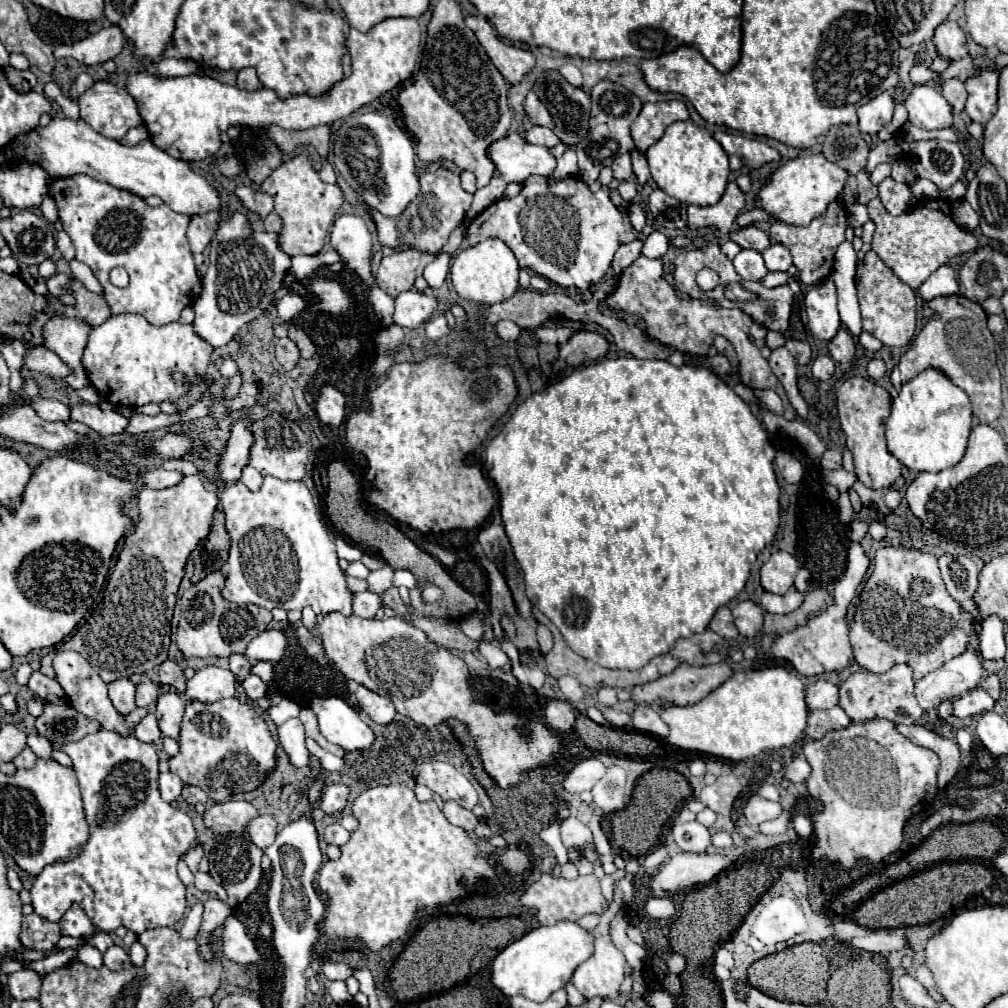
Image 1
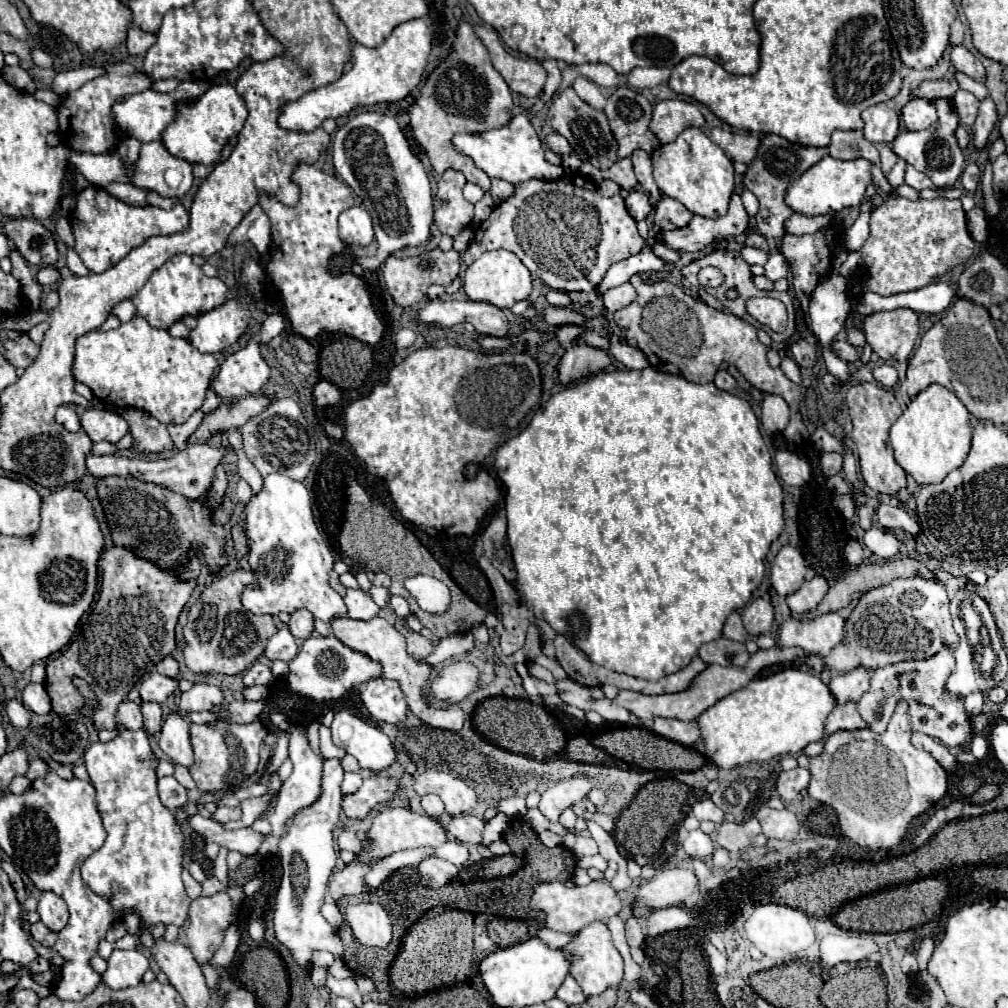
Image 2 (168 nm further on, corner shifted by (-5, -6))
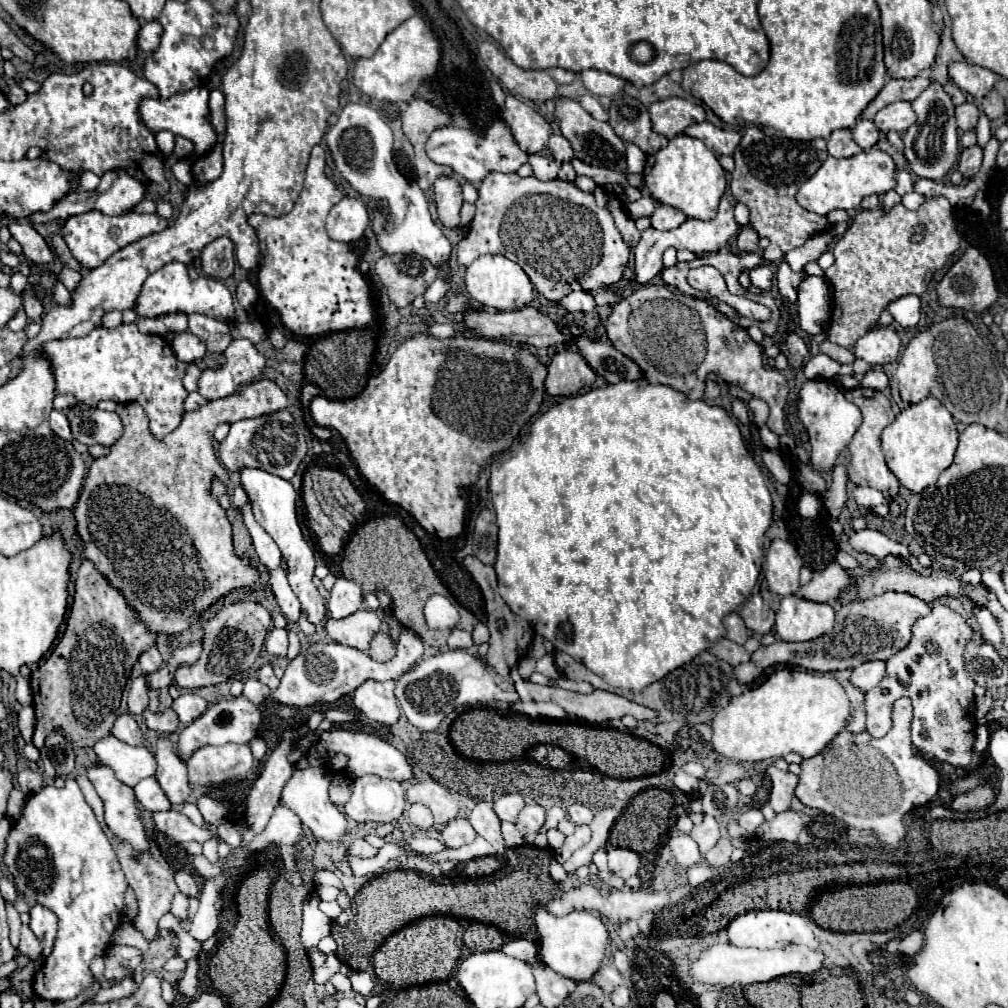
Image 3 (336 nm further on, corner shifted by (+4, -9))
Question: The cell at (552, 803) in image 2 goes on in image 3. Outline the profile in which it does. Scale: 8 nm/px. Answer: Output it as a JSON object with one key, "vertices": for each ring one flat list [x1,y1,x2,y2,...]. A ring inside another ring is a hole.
{"vertices":[[529,804,523,808,523,812,517,818,517,828,524,837,524,842,528,846,534,846,534,840,539,828,545,822,547,810,541,804]]}

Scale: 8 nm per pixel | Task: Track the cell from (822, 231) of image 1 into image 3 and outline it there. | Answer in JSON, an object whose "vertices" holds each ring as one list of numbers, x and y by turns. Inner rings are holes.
{"vertices":[[781,262,777,270,779,294,785,296,789,302,797,302,797,288,803,282,803,278,805,278,803,272,793,272,787,262]]}

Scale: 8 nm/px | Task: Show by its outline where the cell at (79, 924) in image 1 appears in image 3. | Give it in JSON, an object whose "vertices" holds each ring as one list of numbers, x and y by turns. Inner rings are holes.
{"vertices":[[71,778,65,780,63,788,43,786,41,792,29,796,19,820,13,822,5,842,7,842,7,848,3,854,3,864,13,876,17,890,25,896,33,896,37,904,43,904,45,908,53,910,59,918,59,930,53,944,53,952,47,956,45,964,35,974,33,992,53,1002,71,1000,93,982,89,962,95,956,105,954,113,930,121,924,127,880,119,866,115,850,107,834,103,832,101,824,97,822,91,806,85,802,77,782]]}

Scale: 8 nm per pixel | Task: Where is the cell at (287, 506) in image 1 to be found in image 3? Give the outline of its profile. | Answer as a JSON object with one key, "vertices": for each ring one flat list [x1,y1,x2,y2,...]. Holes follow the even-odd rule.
{"vertices":[[245,468,245,470,241,470,241,486,245,488,247,496,253,502,253,514,255,514,257,522,275,540,275,544,279,546,279,550,283,554,283,560,287,562,287,580,291,584,291,590,299,598,303,612,307,614,307,620,315,626,323,624,323,620,327,616,327,606,325,606,325,598,319,594,319,590,313,584,315,549,303,538,301,526,299,526,299,520,297,520,297,506,295,506,297,492,295,492,293,484,279,478,279,476,269,474,265,470]]}

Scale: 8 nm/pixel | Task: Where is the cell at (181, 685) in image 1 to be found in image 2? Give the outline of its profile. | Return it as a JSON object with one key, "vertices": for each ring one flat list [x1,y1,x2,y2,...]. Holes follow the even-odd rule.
{"vertices":[[164,657,158,665,156,665,156,669,158,669,158,673,162,673,162,675,168,675,168,677,178,677,178,661,174,659,174,657]]}

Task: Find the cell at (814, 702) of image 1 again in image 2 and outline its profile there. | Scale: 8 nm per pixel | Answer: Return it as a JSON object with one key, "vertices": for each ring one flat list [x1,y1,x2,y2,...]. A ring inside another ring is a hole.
{"vertices":[[856,667,854,671,834,677,830,681,830,689,832,689,838,703,860,699,870,687,870,677,872,677,872,669]]}

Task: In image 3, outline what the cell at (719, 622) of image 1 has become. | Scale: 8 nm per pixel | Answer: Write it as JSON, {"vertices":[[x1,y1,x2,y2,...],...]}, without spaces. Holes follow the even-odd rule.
{"vertices":[[727,614,725,618,723,618,723,626,725,626,725,630,727,630,727,638,731,640,731,642,737,642,737,644,745,644,745,640,747,640,747,628,745,628,745,624,743,624,743,620,739,618,739,614]]}

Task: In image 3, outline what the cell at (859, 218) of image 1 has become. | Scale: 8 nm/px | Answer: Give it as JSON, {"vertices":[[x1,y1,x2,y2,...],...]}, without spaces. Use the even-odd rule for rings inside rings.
{"vertices":[[931,82,931,86,917,100,913,100,913,110,917,112,917,122,903,136,905,158,909,162,909,168,919,178,943,180,959,156,957,124,953,114,955,106,949,94,943,92,943,86,939,82]]}

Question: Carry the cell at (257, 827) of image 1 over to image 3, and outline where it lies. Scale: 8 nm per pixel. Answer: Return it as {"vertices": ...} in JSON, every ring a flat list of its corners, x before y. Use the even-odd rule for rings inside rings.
{"vertices":[[167,810,167,812,155,812,153,814,155,826,159,832,167,834,171,840,185,844,185,842,199,842,205,844,207,840,213,838,213,832,203,828,203,826,195,826,185,814,177,812,177,810]]}

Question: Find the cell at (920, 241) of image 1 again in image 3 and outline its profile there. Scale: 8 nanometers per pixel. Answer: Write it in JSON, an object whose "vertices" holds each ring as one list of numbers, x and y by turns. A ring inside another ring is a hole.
{"vertices":[[943,196,923,202,919,210,907,210,903,204,893,206,889,212,885,212,883,208,859,210,851,220,849,230,833,248,835,264,825,270,825,280,833,286,833,316,831,316,831,326,827,330,827,340,843,348,853,348,855,342,877,322,879,314,885,310,889,302,905,294,921,296,927,290,933,274,939,268,943,268,947,260,959,250,959,240,961,238,955,228,953,206],[919,226,923,226,923,240,913,242,911,238]]}

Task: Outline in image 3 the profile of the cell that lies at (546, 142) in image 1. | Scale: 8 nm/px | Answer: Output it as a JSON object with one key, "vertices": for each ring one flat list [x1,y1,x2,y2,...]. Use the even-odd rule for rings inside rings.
{"vertices":[[553,134,553,136,549,138,547,148,549,148,549,152,553,154,553,158,555,158,557,164,563,164,563,162,571,162,571,160,573,160,571,144,569,144,561,134]]}

